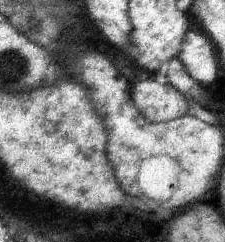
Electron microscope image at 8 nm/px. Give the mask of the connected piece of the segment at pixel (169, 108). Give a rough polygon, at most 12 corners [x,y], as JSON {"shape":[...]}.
{"shape":[[151,77],[131,87],[139,112],[153,123],[189,112],[171,83]]}

